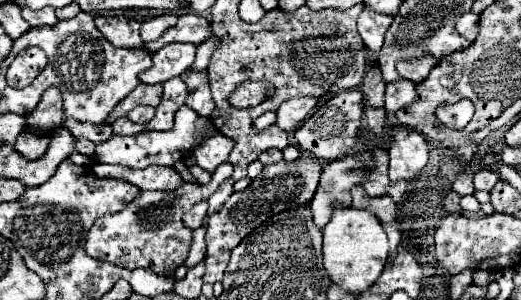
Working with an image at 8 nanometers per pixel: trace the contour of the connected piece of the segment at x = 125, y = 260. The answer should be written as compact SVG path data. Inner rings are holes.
M225 163L221 165L213 177L211 183L207 185L197 185L197 183L183 183L179 189L169 191L169 193L139 193L131 205L127 205L121 213L111 213L103 215L95 221L95 225L87 233L87 243L85 251L89 257L99 259L99 261L109 261L113 265L125 267L125 269L149 269L155 275L169 275L171 271L175 273L177 267L181 267L187 259L193 231L187 229L181 221L183 213L189 211L195 203L211 197L215 189L231 177L231 165ZM145 217L153 217L153 221L143 221Z

